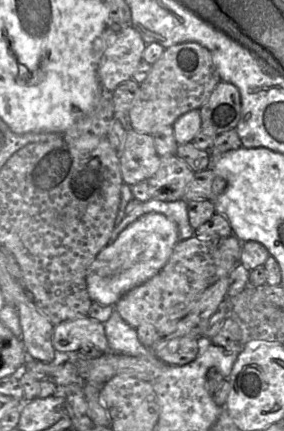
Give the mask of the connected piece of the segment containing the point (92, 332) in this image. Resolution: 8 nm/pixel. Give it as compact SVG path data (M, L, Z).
M85 316L54 325L53 346L58 355L76 354L83 345L94 345L103 354L110 350L103 323Z

